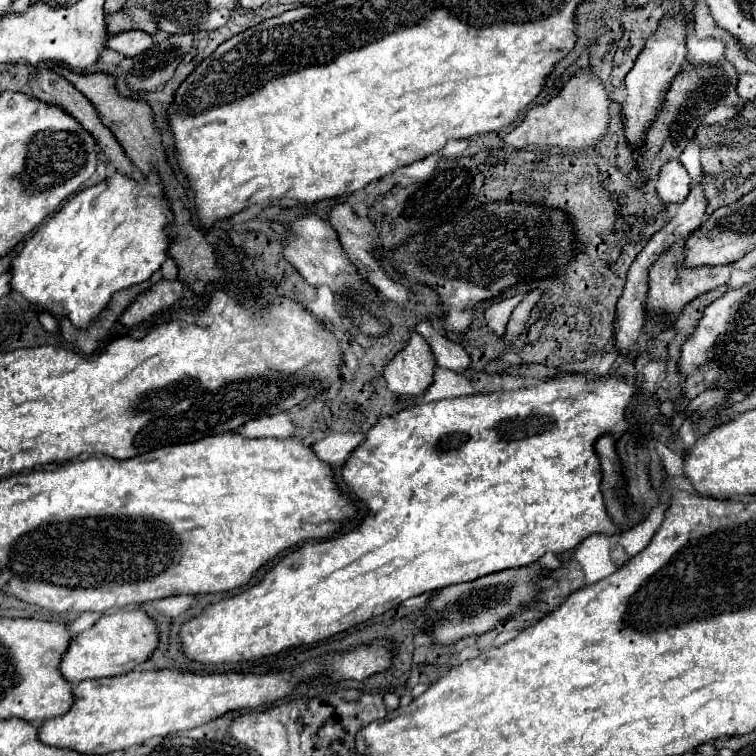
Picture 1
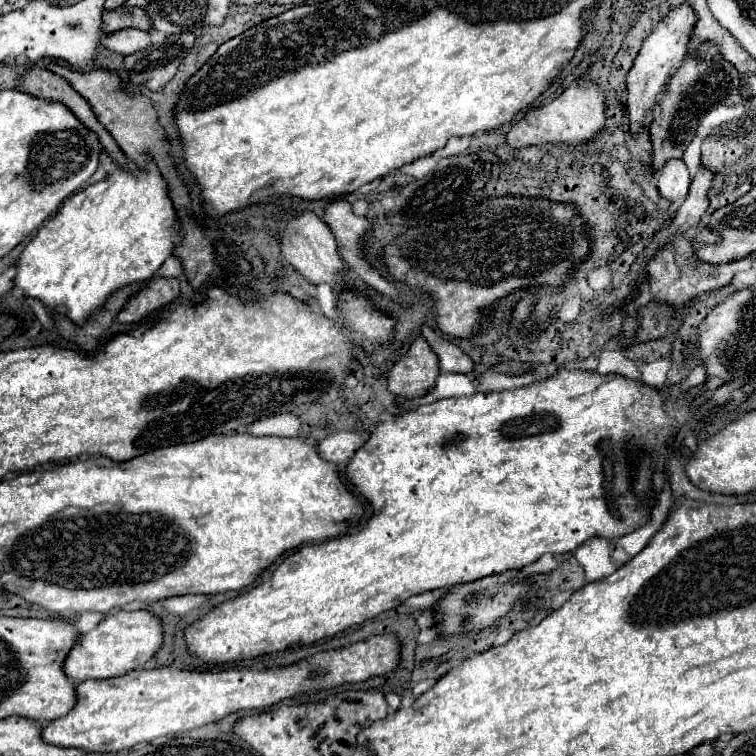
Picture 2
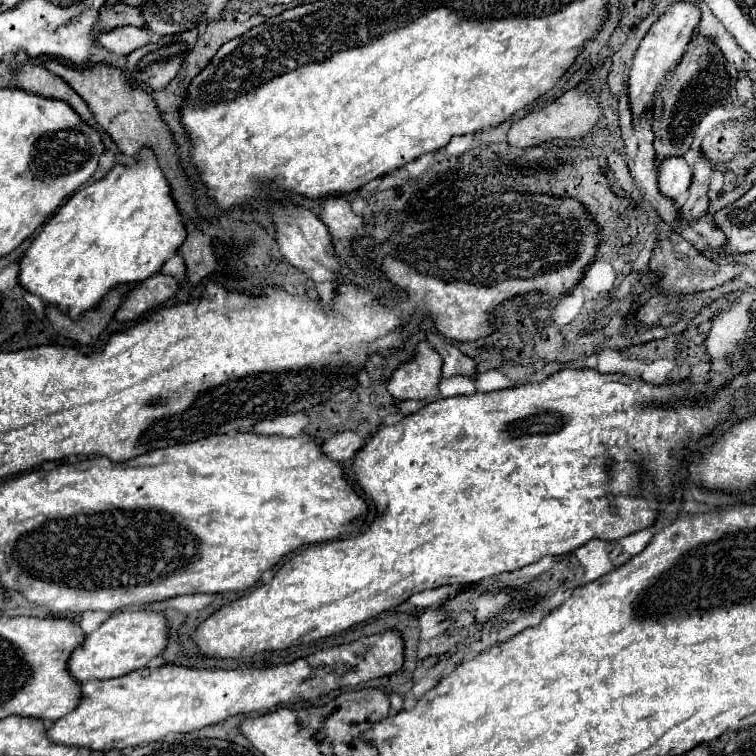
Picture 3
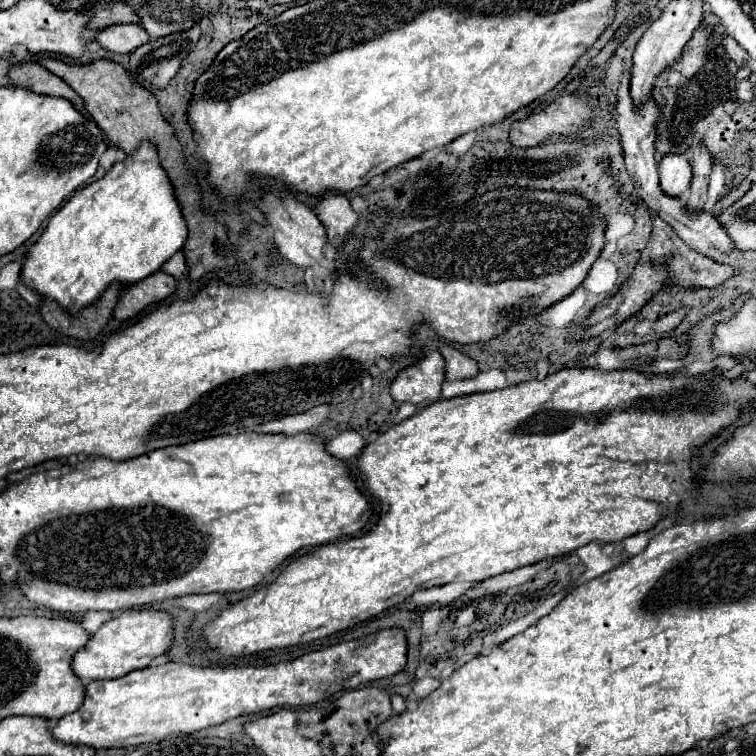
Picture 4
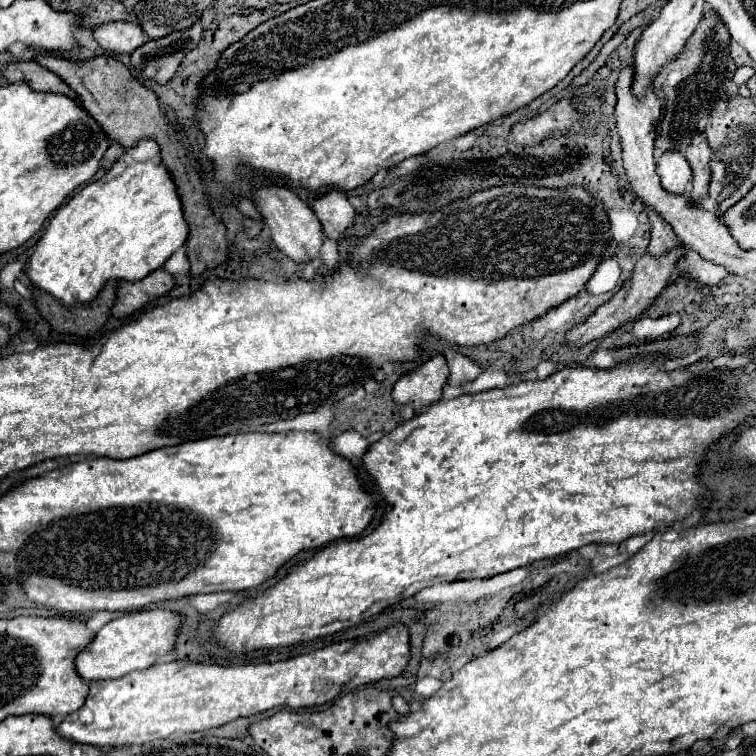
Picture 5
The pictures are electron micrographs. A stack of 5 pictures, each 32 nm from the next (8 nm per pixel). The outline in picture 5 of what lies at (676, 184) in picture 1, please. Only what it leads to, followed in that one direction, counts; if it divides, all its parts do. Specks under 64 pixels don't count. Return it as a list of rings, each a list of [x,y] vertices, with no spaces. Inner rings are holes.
[[[666,150],[656,158],[656,172],[662,180],[662,188],[672,194],[684,194],[686,184],[692,178],[690,166],[678,150]]]

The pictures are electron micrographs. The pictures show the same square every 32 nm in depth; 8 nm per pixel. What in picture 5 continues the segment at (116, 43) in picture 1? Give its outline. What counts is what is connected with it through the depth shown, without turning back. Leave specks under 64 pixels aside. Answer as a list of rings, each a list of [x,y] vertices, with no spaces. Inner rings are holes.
[[[106,22],[92,28],[94,40],[106,50],[116,54],[132,54],[136,48],[146,44],[146,36],[136,22]]]

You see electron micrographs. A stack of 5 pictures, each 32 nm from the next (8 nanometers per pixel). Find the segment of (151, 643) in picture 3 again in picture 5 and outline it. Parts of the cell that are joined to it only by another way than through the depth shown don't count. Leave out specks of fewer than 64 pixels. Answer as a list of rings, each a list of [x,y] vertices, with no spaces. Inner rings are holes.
[[[154,608],[154,610],[122,614],[120,618],[108,622],[102,630],[98,630],[94,642],[78,654],[78,658],[76,658],[78,674],[86,682],[90,682],[90,680],[118,678],[118,676],[130,674],[132,670],[146,670],[158,658],[162,658],[174,650],[180,626],[182,626],[180,614],[176,614],[168,608]]]

